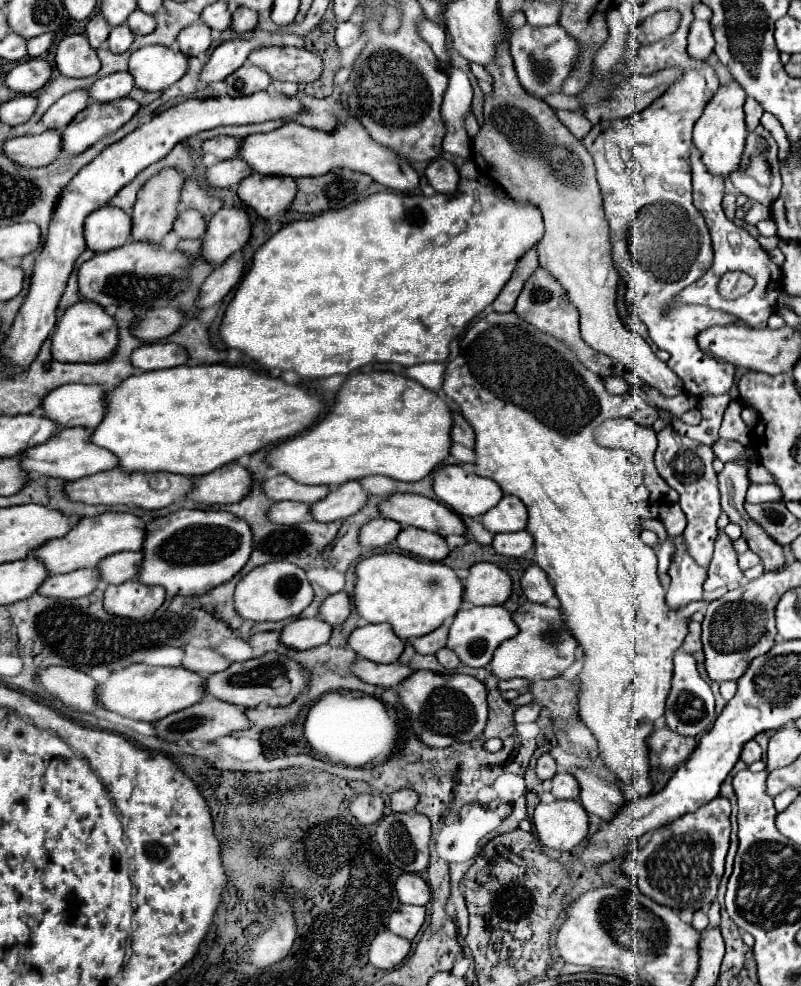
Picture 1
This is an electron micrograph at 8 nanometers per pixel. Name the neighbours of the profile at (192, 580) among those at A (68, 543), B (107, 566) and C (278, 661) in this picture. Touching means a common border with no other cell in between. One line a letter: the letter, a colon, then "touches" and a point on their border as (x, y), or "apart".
A: touches (143, 536)
B: touches (139, 564)
C: apart

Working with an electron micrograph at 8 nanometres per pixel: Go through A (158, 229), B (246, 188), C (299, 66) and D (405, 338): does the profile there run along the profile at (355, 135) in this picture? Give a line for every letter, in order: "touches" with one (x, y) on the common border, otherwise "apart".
A: apart
B: touches (274, 175)
C: apart
D: touches (402, 192)

